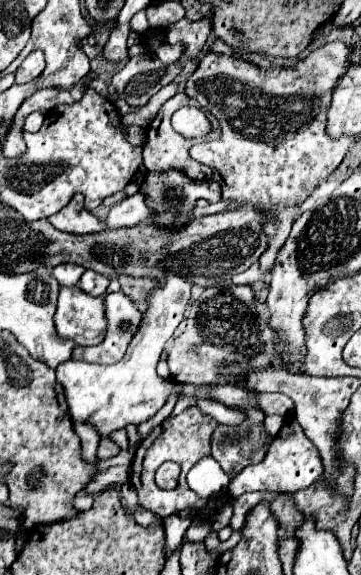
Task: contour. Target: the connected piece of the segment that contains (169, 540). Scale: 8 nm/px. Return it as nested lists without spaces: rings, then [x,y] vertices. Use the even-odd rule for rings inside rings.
[[[177,513],[177,515],[169,515],[163,519],[163,527],[165,527],[165,545],[163,545],[163,551],[165,551],[165,557],[169,557],[169,553],[173,553],[179,543],[181,543],[181,537],[185,535],[187,527],[191,525],[191,517],[181,521],[185,513]]]

